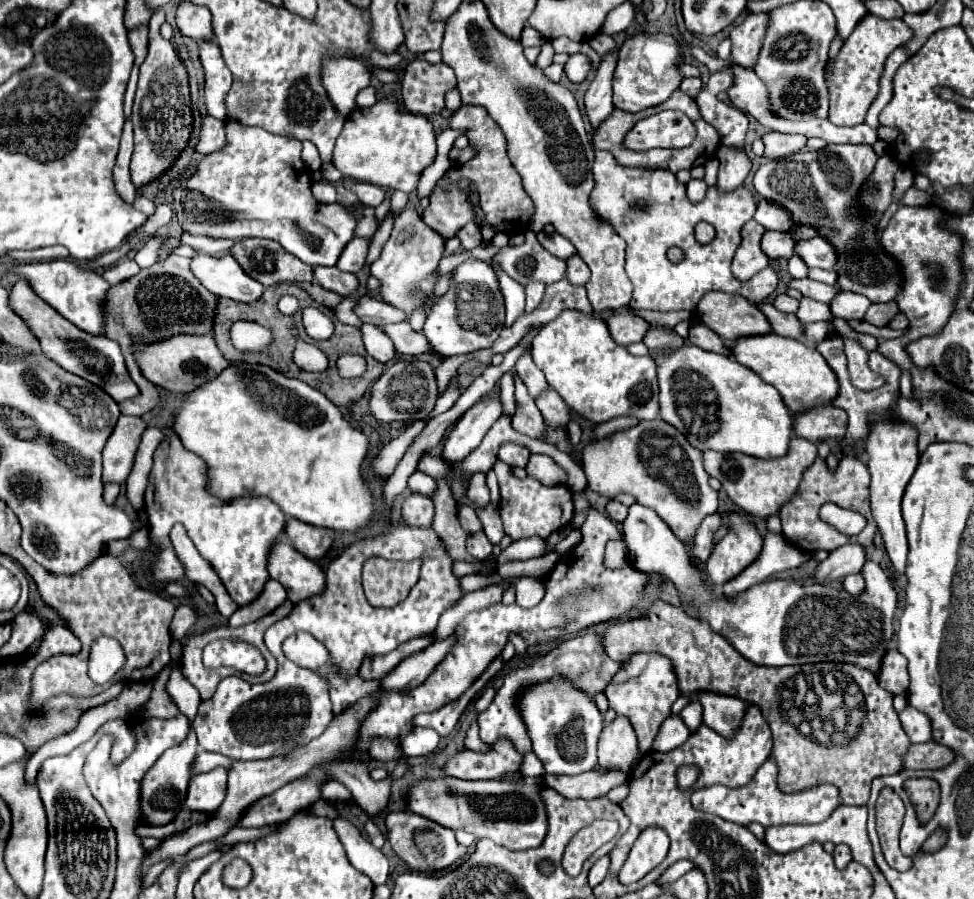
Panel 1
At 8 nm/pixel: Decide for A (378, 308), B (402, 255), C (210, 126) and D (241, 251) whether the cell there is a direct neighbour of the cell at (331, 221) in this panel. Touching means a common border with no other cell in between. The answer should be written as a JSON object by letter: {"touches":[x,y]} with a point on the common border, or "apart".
{"A":"apart","B":"apart","C":{"touches":[220,148]},"D":{"touches":[281,246]}}

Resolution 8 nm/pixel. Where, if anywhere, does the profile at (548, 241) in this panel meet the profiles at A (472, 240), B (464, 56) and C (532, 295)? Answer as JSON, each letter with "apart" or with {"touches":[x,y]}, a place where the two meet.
{"A":"apart","B":{"touches":[568,239]},"C":"apart"}

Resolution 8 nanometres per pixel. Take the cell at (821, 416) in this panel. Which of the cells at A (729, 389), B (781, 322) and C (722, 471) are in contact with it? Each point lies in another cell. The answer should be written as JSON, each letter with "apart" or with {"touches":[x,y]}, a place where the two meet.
{"A":{"touches":[794,424]},"B":"apart","C":{"touches":[806,439]}}

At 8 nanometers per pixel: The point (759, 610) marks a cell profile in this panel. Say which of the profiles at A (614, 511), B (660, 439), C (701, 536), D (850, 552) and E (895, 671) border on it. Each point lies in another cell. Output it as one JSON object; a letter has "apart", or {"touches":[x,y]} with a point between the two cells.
{"A":{"touches":[626,515]},"B":{"touches":[663,521]},"C":{"touches":[691,552]},"D":{"touches":[822,583]},"E":{"touches":[882,663]}}

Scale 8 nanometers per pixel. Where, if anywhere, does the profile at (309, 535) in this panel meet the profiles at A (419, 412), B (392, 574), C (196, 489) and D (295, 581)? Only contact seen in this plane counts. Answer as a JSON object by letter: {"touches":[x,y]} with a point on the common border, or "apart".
{"A":"apart","B":"apart","C":{"touches":[284,528]},"D":{"touches":[299,551]}}

